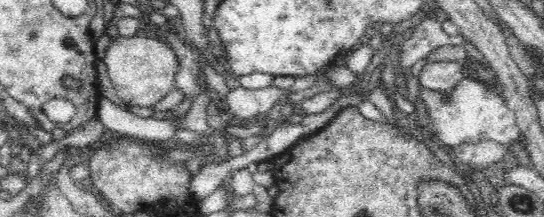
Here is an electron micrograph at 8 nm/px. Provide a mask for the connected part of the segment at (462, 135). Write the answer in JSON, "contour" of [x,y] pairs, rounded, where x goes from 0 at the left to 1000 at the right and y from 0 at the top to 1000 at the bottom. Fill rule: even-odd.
{"contour":[[[877,359],[849,364],[825,429],[796,419],[778,396],[772,396],[770,429],[790,530],[807,664],[811,654],[814,677],[827,687],[827,700],[851,659],[873,664],[893,645],[910,650],[934,687],[956,631],[949,525],[928,475],[914,410],[897,401]]]}

